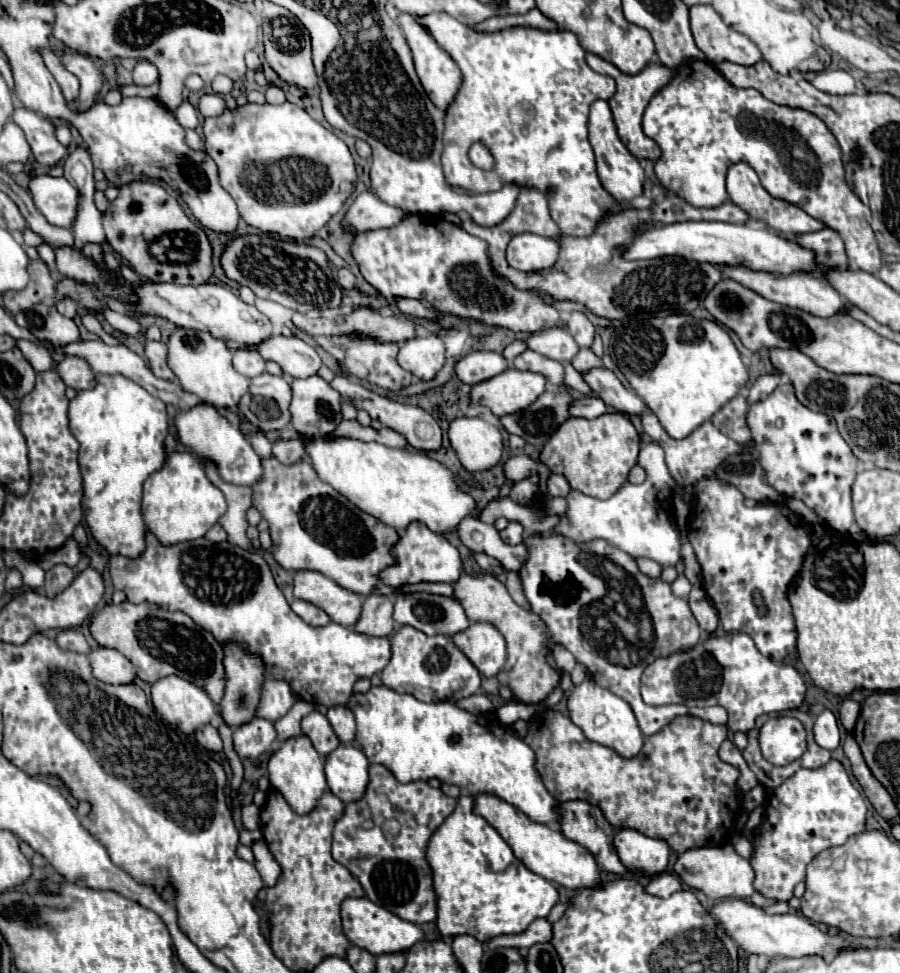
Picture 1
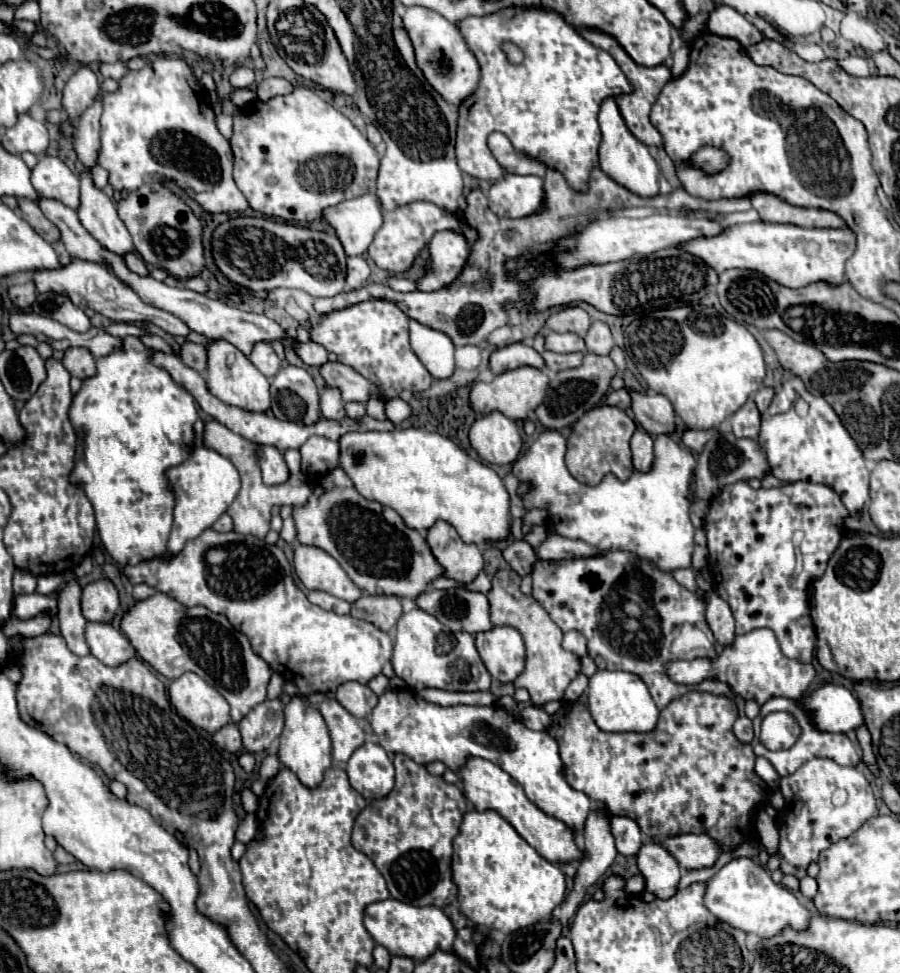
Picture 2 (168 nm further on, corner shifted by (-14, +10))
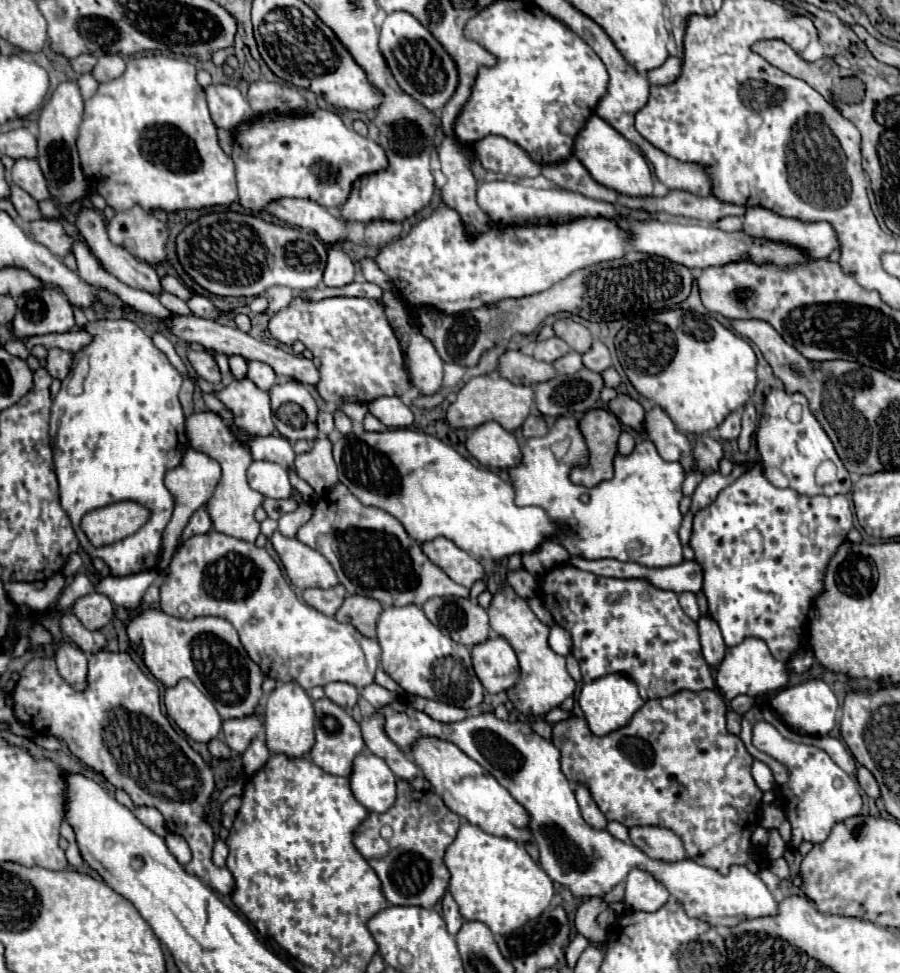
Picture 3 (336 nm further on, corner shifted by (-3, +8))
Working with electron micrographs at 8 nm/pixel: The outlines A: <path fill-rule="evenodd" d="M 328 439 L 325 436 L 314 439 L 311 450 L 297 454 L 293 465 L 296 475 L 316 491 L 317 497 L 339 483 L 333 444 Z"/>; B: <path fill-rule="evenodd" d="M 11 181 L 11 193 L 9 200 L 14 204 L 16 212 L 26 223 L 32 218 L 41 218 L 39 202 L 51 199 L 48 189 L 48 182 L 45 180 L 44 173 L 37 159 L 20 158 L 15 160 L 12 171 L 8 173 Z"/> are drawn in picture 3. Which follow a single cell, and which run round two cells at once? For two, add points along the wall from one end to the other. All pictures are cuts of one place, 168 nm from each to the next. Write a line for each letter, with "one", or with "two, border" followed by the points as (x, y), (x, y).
A: one
B: two, border (11, 185), (18, 185), (38, 203)

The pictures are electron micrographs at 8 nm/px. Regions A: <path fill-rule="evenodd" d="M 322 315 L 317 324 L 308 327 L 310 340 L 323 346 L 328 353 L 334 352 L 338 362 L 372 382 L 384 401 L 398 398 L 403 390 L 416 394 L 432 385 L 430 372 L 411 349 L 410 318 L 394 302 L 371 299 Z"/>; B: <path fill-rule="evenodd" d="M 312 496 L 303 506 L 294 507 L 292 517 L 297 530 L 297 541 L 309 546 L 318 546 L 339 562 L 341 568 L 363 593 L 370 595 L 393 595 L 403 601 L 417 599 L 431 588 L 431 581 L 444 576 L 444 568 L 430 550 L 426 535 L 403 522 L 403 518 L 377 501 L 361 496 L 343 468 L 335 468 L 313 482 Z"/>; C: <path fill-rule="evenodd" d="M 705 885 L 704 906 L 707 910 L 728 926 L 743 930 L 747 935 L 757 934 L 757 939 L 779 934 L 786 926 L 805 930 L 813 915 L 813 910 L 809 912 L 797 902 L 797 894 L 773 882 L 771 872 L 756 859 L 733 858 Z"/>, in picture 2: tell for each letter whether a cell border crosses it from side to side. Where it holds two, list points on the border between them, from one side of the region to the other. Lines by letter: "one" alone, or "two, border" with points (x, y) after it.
A: one
B: one
C: one

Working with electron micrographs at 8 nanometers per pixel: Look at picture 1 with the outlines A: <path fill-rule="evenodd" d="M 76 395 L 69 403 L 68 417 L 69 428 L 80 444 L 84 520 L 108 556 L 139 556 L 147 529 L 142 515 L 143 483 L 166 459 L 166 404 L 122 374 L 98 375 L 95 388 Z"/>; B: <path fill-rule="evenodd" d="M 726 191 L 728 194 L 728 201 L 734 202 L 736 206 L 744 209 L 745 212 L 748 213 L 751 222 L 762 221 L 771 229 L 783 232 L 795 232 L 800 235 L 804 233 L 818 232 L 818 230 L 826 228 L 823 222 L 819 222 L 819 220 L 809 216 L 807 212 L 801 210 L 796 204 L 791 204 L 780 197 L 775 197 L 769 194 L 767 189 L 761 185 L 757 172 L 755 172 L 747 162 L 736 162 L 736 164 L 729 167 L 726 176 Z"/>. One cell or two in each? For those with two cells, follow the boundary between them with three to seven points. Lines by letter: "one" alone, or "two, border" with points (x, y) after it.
A: one
B: one

